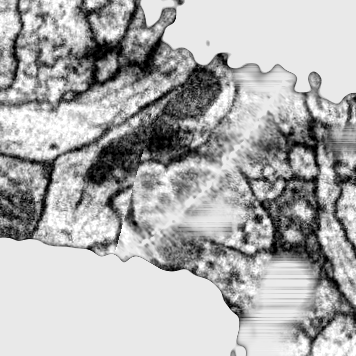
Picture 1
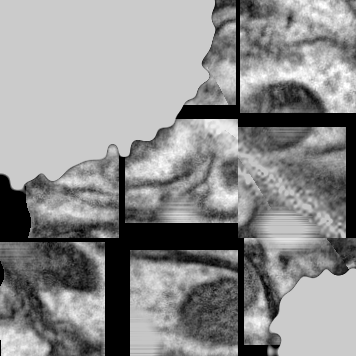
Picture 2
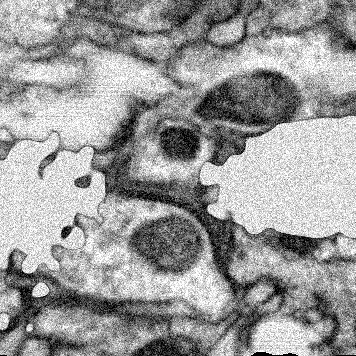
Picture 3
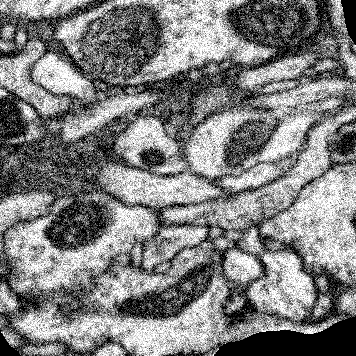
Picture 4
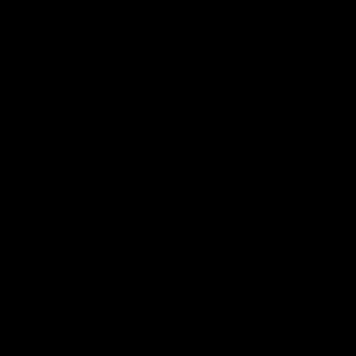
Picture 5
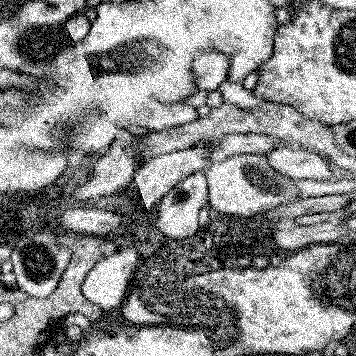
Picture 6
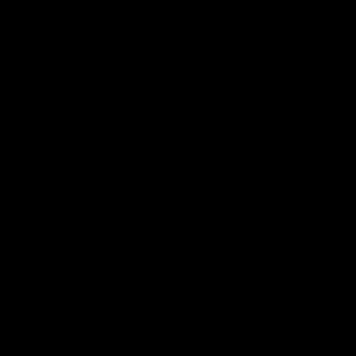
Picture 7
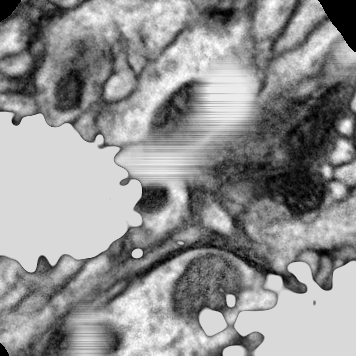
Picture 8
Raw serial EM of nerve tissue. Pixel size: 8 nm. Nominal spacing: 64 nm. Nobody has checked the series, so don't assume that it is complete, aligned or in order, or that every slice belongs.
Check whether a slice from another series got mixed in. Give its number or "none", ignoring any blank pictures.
1

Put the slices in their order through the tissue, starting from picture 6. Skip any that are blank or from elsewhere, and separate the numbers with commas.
6, 4, 2, 8, 3

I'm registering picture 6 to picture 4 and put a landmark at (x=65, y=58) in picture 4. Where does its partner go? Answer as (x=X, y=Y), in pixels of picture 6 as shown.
(x=123, y=291)

